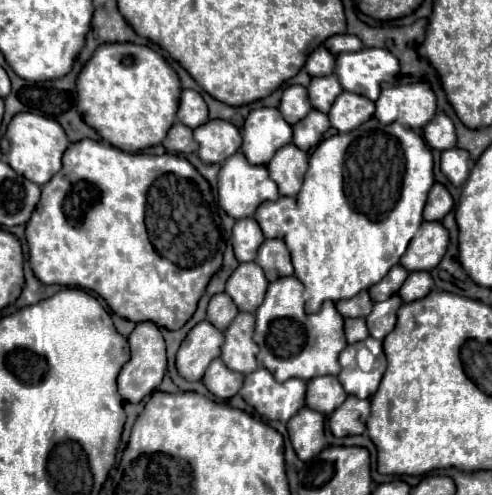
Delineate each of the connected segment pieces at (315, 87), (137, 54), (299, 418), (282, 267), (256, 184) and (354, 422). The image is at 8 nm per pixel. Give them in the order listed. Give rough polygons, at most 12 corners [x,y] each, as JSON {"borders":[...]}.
{"borders":[[[336,75],[312,77],[308,85],[314,109],[328,113],[342,85]],[[102,43],[77,110],[110,145],[162,143],[180,79],[136,43]],[[302,407],[288,435],[302,461],[326,447],[324,415]],[[266,239],[256,263],[268,281],[294,273],[282,239]],[[238,151],[218,173],[218,203],[234,219],[278,199],[266,167]],[[348,395],[330,419],[334,437],[362,435],[370,399]]]}

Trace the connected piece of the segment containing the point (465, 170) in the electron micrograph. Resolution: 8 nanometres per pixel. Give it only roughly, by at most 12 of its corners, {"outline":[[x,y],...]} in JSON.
{"outline":[[442,151],[440,169],[460,187],[470,173],[470,153]]}

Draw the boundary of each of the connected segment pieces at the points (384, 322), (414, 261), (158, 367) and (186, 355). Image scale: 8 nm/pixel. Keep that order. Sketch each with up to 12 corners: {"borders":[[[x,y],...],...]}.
{"borders":[[[400,295],[374,303],[366,317],[372,337],[384,339],[394,329]],[[424,221],[400,265],[432,271],[450,245],[440,221]],[[156,323],[128,337],[132,359],[124,401],[140,403],[166,371],[166,345]],[[210,321],[190,329],[176,353],[178,373],[200,381],[220,355],[224,333]]]}

